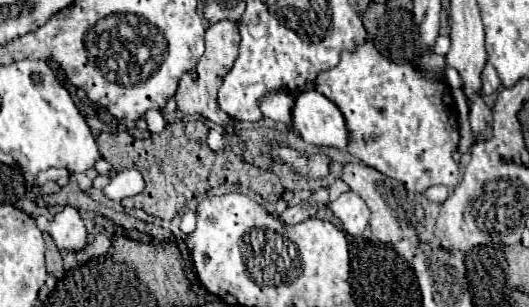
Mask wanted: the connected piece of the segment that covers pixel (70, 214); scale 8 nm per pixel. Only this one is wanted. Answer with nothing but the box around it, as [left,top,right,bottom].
[36,206,86,250]

